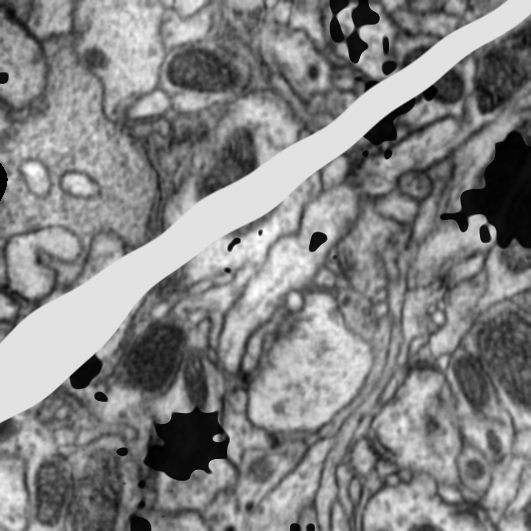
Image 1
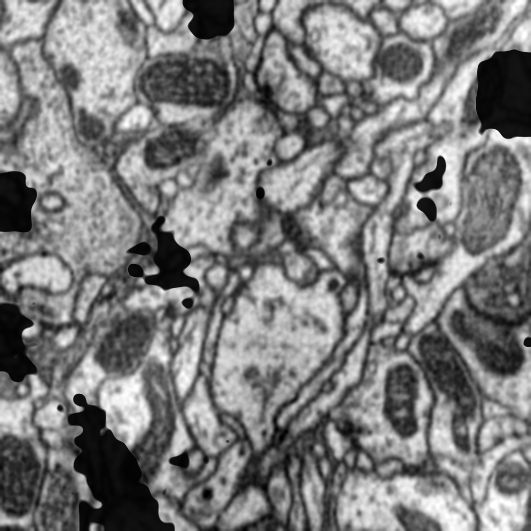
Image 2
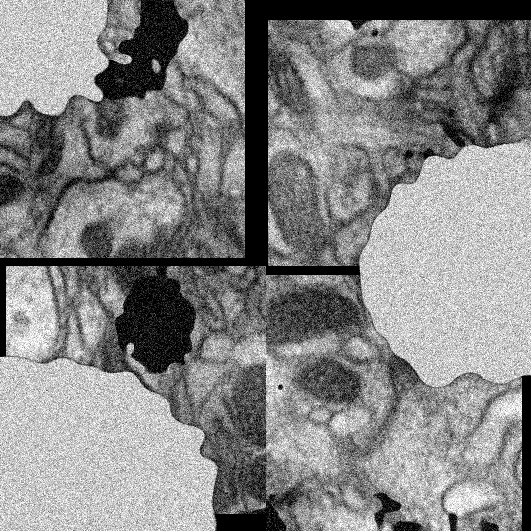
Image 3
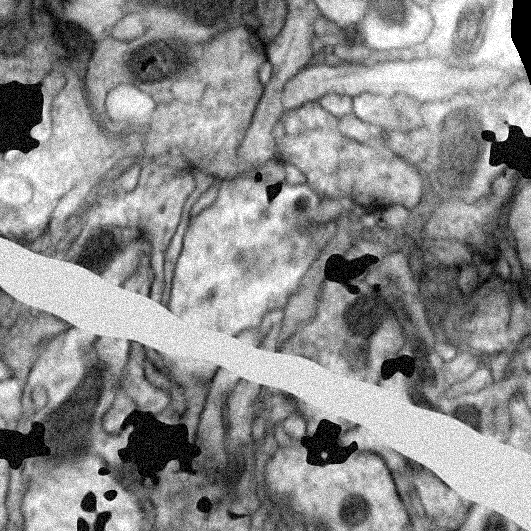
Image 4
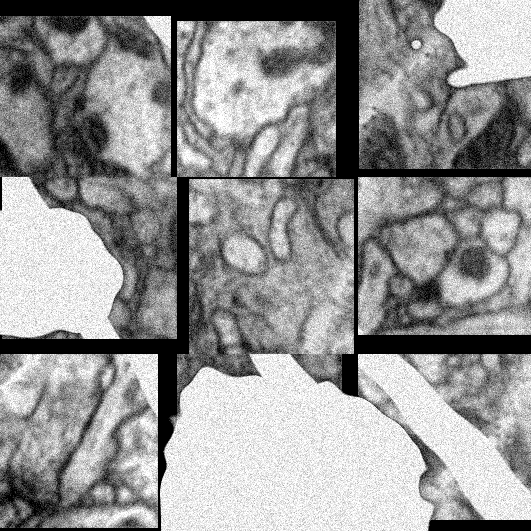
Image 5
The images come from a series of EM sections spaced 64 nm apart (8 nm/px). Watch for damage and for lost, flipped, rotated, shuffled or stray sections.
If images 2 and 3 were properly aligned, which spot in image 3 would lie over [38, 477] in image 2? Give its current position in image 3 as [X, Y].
[242, 408]

